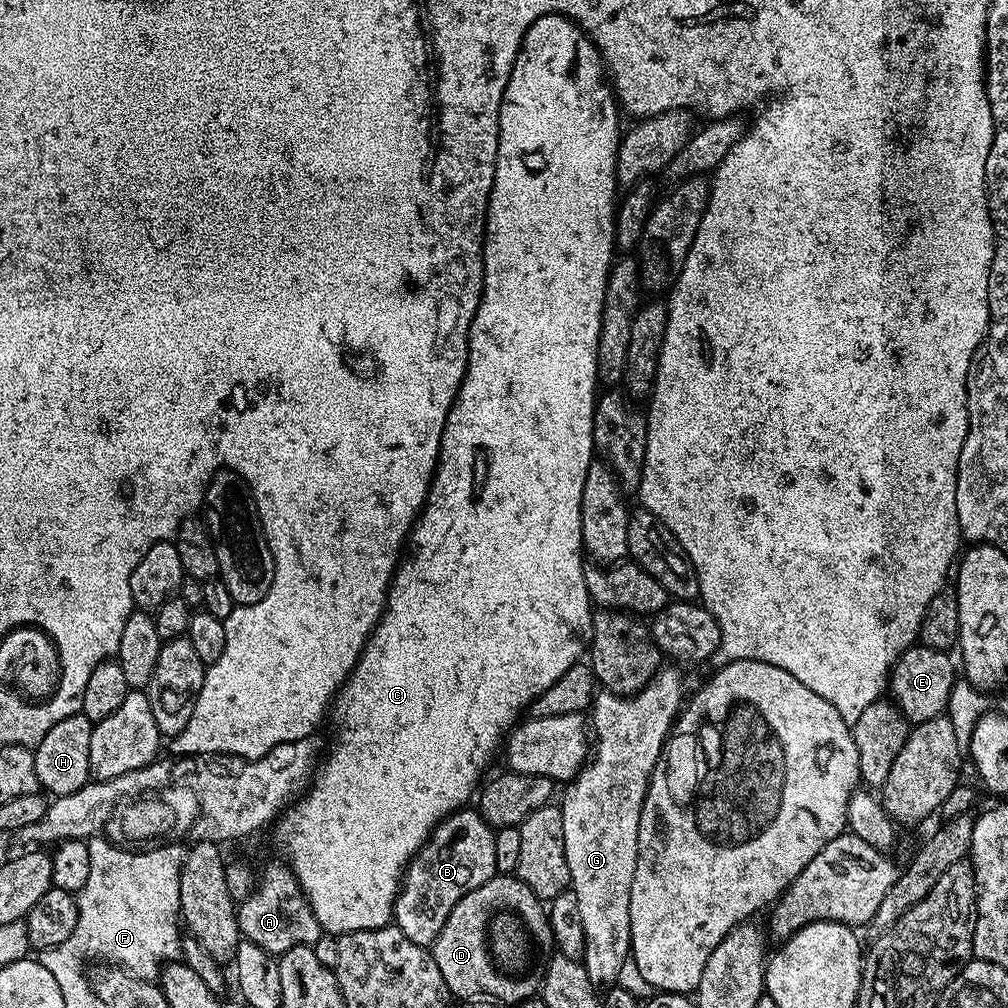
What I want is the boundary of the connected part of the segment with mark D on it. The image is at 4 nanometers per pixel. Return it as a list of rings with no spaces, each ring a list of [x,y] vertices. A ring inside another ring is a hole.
[[[497,874],[491,876],[482,886],[466,893],[456,903],[454,910],[450,910],[450,918],[446,918],[446,926],[442,926],[438,938],[430,946],[430,951],[434,962],[438,962],[438,970],[442,970],[442,978],[453,997],[461,996],[461,1001],[464,1002],[503,1002],[507,998],[509,981],[494,969],[486,935],[493,913],[503,906],[511,905],[519,892],[522,892],[522,885],[515,875]]]

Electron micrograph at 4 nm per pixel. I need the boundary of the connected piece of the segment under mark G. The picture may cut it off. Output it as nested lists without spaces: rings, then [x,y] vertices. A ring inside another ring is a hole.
[[[660,724],[660,728],[620,728],[620,736],[612,736],[612,728],[608,728],[608,736],[598,738],[596,764],[589,763],[576,776],[580,784],[572,780],[567,785],[564,804],[559,805],[570,891],[578,902],[580,921],[588,924],[583,956],[608,956],[608,960],[616,960],[616,956],[624,958],[629,955],[630,950],[624,947],[624,940],[632,943],[630,886],[636,869],[640,812],[644,808],[644,796],[650,790],[650,781],[654,776],[652,771],[658,768],[656,755],[659,752],[661,755],[665,749],[669,734],[670,728],[664,724]]]

